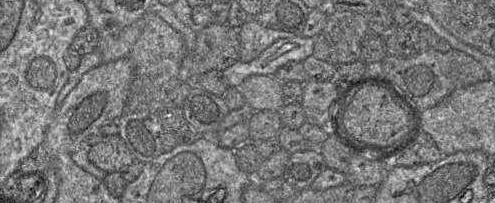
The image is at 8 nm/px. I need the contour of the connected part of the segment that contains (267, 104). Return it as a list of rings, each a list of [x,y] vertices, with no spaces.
[[[251,75],[239,85],[245,104],[255,112],[262,110],[281,111],[284,104],[282,83],[269,75]]]

